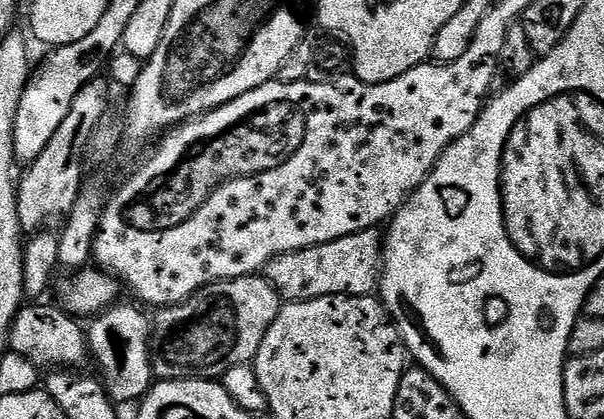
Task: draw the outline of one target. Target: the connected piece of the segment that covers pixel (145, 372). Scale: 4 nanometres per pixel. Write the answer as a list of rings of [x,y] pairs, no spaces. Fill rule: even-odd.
[[[115,304],[97,314],[94,321],[88,325],[88,349],[98,360],[102,368],[101,376],[110,400],[115,403],[134,401],[145,397],[152,384],[152,370],[150,367],[150,331],[152,321],[145,317],[138,309],[130,305]],[[106,376],[106,377],[105,377]]]

